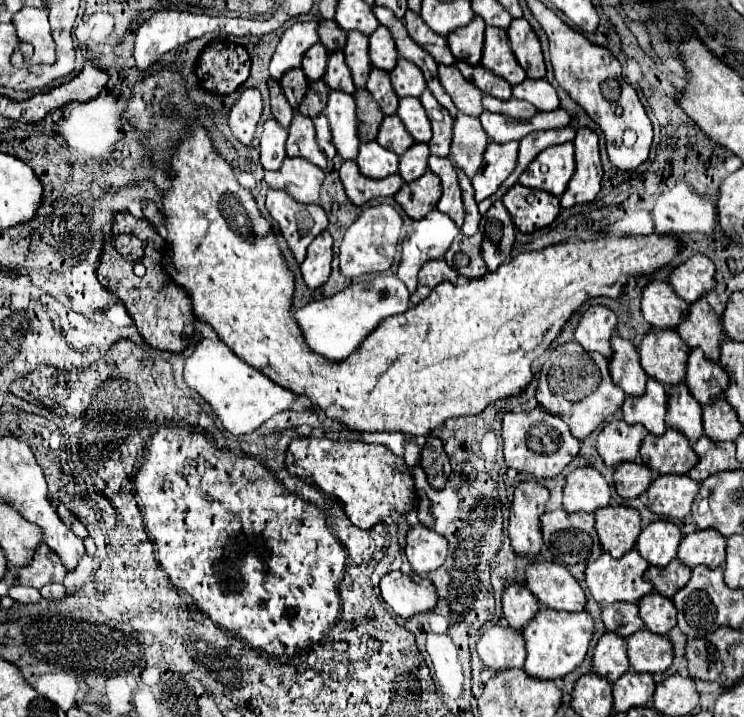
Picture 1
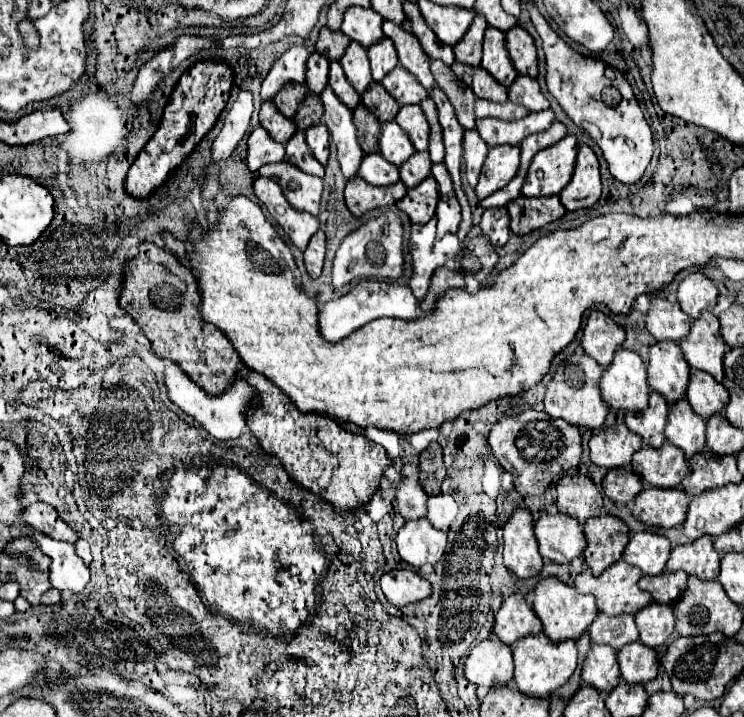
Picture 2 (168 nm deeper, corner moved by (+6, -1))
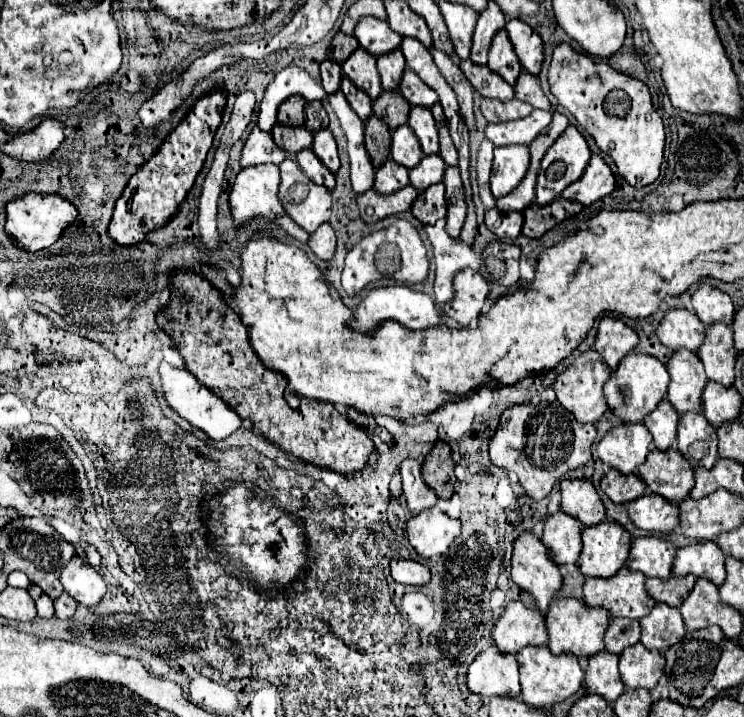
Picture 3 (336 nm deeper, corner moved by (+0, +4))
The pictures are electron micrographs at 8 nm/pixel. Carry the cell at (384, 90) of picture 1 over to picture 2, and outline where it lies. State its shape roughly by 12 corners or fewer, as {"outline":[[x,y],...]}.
{"outline":[[370,83],[362,95],[366,109],[380,123],[400,109],[382,83]]}

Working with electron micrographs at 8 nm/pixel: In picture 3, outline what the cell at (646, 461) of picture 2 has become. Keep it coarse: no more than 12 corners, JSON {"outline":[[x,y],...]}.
{"outline":[[674,448],[652,450],[638,474],[650,492],[680,502],[692,464]]}

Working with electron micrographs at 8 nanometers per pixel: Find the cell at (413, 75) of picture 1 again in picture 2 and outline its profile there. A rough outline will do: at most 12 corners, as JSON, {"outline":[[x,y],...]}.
{"outline":[[402,65],[382,79],[400,105],[422,103],[428,93]]}

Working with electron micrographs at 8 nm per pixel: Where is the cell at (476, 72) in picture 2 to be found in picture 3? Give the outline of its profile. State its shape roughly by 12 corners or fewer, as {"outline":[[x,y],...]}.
{"outline":[[460,62],[470,84],[486,98],[512,100],[514,88],[488,66]]}

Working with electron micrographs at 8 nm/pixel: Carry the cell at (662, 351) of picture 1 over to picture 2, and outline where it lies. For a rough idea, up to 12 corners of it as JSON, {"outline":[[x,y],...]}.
{"outline":[[674,341],[650,347],[648,385],[686,397],[690,367]]}

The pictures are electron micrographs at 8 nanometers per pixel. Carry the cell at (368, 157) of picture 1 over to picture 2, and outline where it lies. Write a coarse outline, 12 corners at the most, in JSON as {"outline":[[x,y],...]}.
{"outline":[[380,153],[362,159],[358,175],[376,187],[400,181],[398,167]]}

